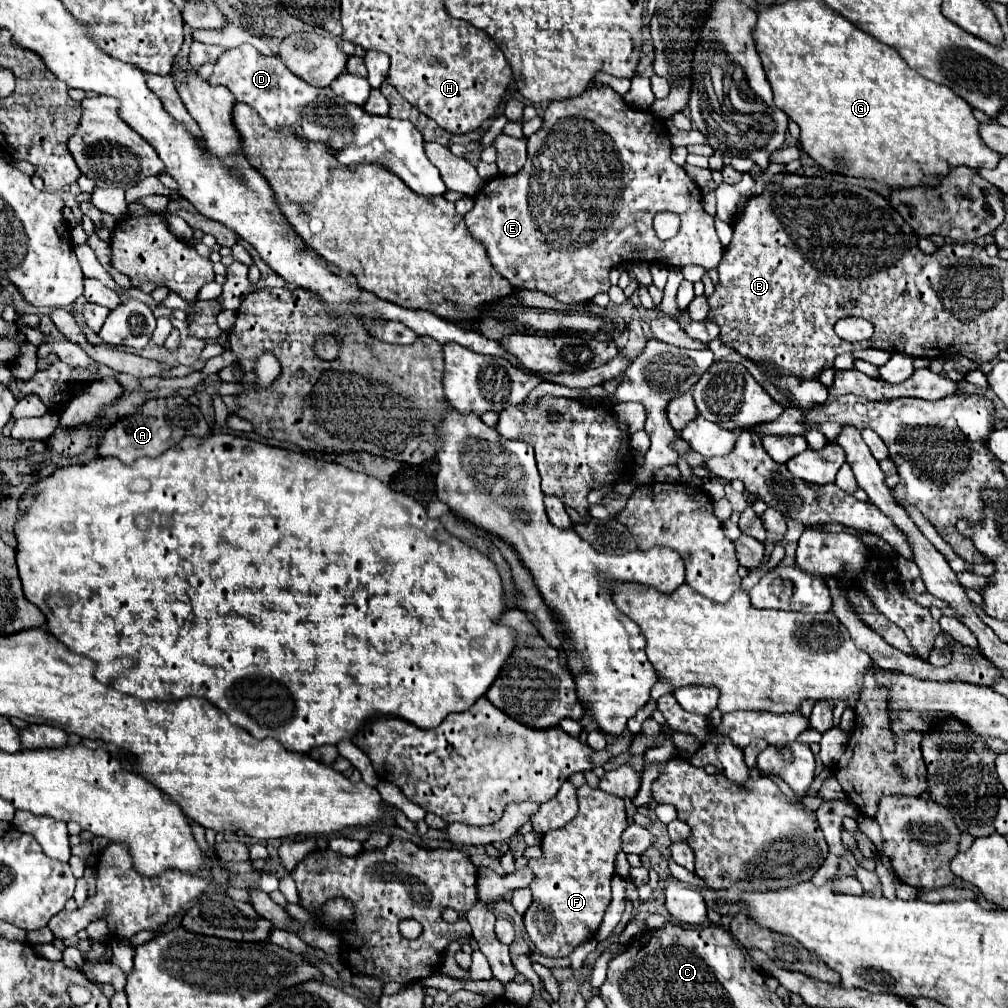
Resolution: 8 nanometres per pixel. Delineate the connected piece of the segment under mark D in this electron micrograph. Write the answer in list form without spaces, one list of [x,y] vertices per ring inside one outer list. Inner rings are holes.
[[[250,44],[228,48],[216,62],[214,74],[208,78],[212,84],[224,84],[230,88],[236,100],[256,108],[260,118],[274,130],[290,126],[308,140],[324,140],[336,150],[336,158],[342,164],[380,162],[398,174],[410,190],[422,196],[440,196],[446,192],[446,184],[440,178],[438,168],[428,160],[424,152],[424,138],[420,130],[408,120],[394,120],[390,116],[372,116],[360,106],[344,102],[344,98],[332,94],[332,88],[316,88],[292,74],[280,58],[260,54]]]

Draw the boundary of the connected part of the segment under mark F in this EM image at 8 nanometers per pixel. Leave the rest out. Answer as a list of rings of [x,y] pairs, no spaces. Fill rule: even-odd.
[[[584,784],[578,788],[578,814],[566,826],[544,834],[540,844],[542,856],[528,860],[528,868],[534,872],[534,880],[530,884],[534,902],[524,914],[526,932],[540,954],[550,958],[568,956],[574,952],[574,948],[594,938],[610,902],[610,880],[614,874],[614,860],[616,854],[622,850],[622,832],[626,830],[626,826],[628,818],[624,812],[624,800]]]

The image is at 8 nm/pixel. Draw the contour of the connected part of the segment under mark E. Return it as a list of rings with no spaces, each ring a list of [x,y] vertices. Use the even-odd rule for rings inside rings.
[[[592,86],[588,88],[582,96],[576,96],[576,98],[568,98],[568,100],[558,100],[558,102],[552,102],[546,112],[544,112],[544,124],[538,132],[534,132],[530,138],[528,138],[528,160],[524,164],[524,168],[510,176],[510,178],[494,178],[490,180],[488,184],[482,186],[482,190],[476,194],[474,198],[474,208],[464,214],[464,222],[472,234],[472,238],[476,238],[478,242],[484,244],[486,248],[486,254],[488,254],[488,260],[492,262],[492,266],[514,286],[514,288],[526,288],[526,290],[540,290],[564,304],[580,304],[580,302],[588,302],[592,300],[598,292],[608,292],[610,288],[610,280],[608,280],[608,274],[614,266],[618,264],[628,264],[628,262],[660,262],[660,264],[670,264],[670,266],[678,266],[678,268],[684,268],[684,266],[690,266],[690,264],[698,264],[706,270],[710,268],[716,268],[722,260],[722,244],[716,236],[716,230],[714,230],[714,218],[708,216],[702,208],[702,192],[700,188],[688,178],[686,170],[678,164],[672,162],[670,158],[670,152],[672,152],[672,144],[670,144],[670,138],[668,138],[668,130],[664,126],[664,120],[656,118],[652,112],[648,110],[632,110],[628,104],[624,104],[622,96],[616,94],[612,88],[606,88],[606,86]],[[658,212],[674,212],[680,216],[682,220],[682,226],[678,230],[678,234],[670,240],[660,240],[656,236],[656,230],[652,226],[652,220]]]

